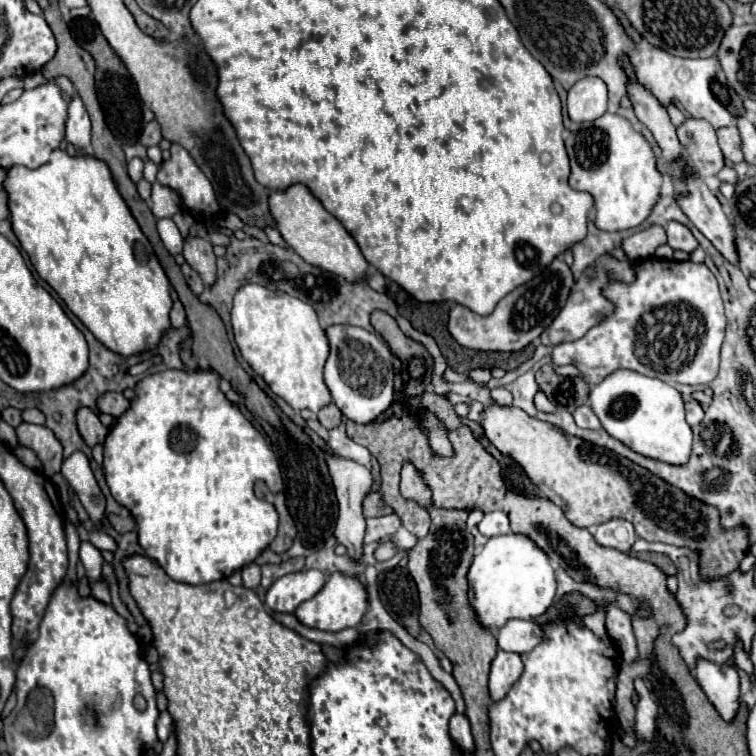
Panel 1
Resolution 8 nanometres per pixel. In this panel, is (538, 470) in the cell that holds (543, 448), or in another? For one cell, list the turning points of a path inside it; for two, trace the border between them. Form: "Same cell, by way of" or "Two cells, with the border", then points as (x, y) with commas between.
Same cell, by way of (539, 459)

